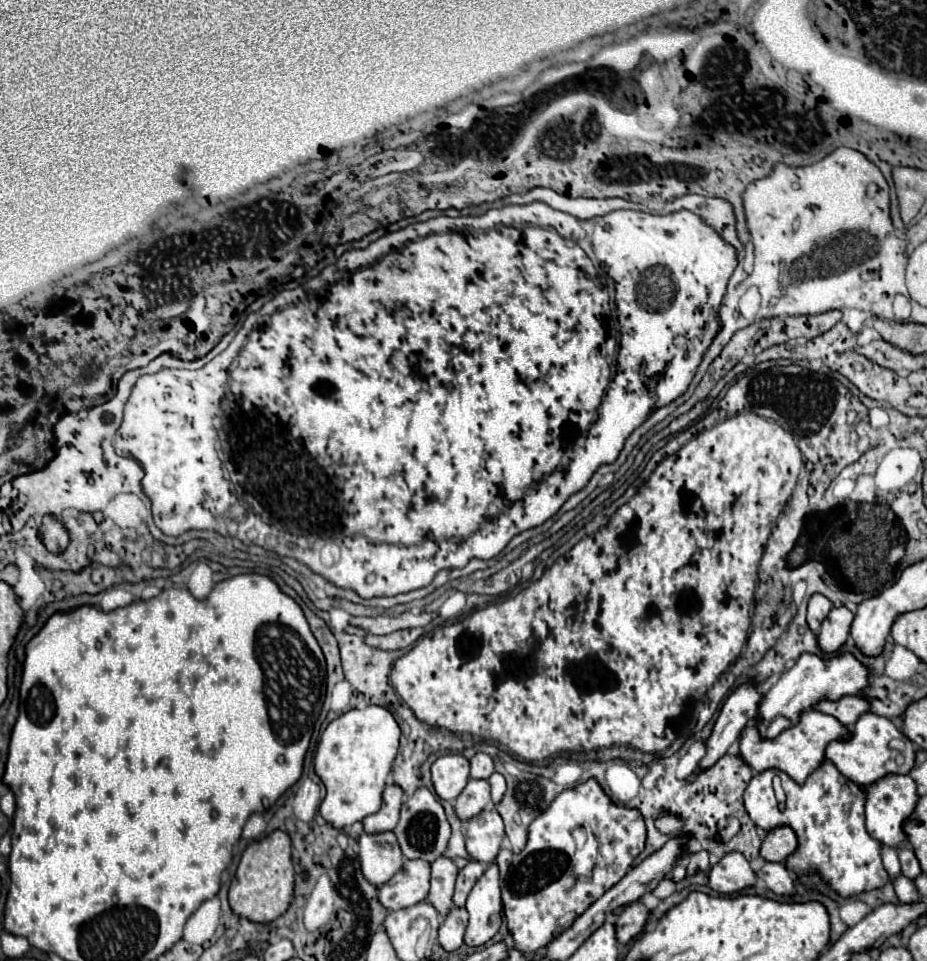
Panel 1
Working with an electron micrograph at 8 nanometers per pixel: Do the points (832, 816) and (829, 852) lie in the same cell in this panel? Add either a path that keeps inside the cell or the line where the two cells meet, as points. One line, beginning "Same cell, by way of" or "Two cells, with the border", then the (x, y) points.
Same cell, by way of (829, 838), (836, 845)

